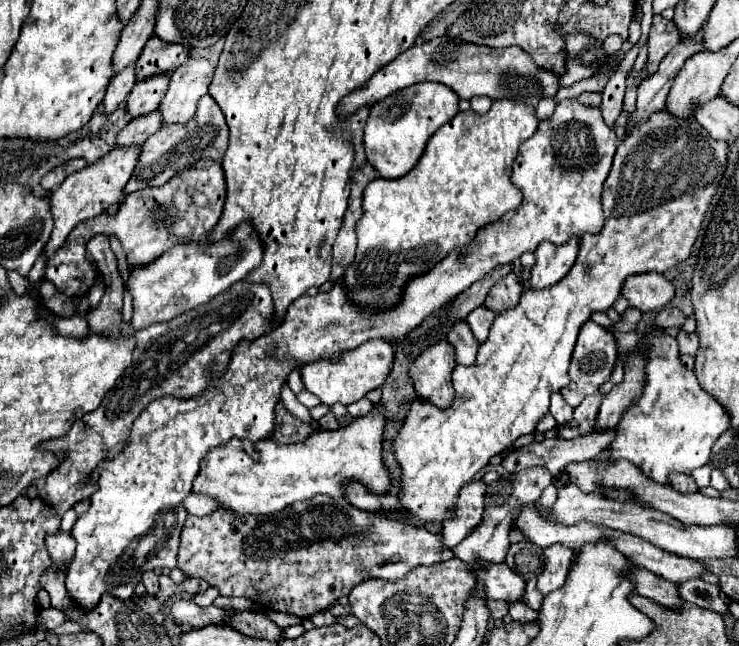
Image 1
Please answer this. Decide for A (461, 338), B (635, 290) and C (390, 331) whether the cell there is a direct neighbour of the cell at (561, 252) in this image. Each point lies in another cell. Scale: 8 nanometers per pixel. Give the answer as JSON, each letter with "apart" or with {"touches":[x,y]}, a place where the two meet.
{"A":"apart","B":"apart","C":{"touches":[555,243]}}

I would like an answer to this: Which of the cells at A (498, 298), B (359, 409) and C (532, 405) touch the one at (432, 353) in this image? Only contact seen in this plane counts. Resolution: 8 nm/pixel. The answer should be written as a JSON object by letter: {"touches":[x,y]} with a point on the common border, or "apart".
{"A":"apart","B":"apart","C":{"touches":[453,393]}}

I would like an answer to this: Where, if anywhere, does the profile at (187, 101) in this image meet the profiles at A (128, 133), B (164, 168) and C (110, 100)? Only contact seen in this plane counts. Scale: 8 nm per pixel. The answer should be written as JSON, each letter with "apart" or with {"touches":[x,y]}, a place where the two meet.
{"A":{"touches":[161,114]},"B":{"touches":[191,117]},"C":"apart"}

